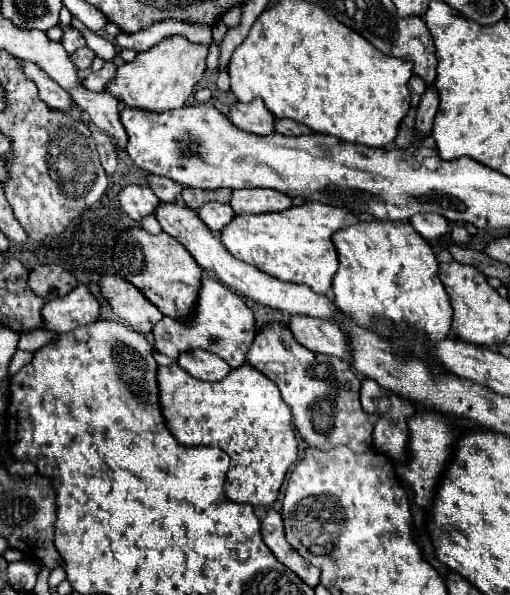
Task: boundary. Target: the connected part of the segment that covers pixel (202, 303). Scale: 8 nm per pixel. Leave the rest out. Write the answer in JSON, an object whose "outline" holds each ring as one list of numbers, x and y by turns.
{"outline":[[203,279,203,287,199,291,195,315,187,321,175,321,171,317,163,317,159,325,155,325,155,345,157,351,177,359,179,353,189,349,205,349,223,357,233,369,247,363,247,351,255,339,255,317,253,311,245,305,245,301,227,289,227,285,219,283,217,279]]}

